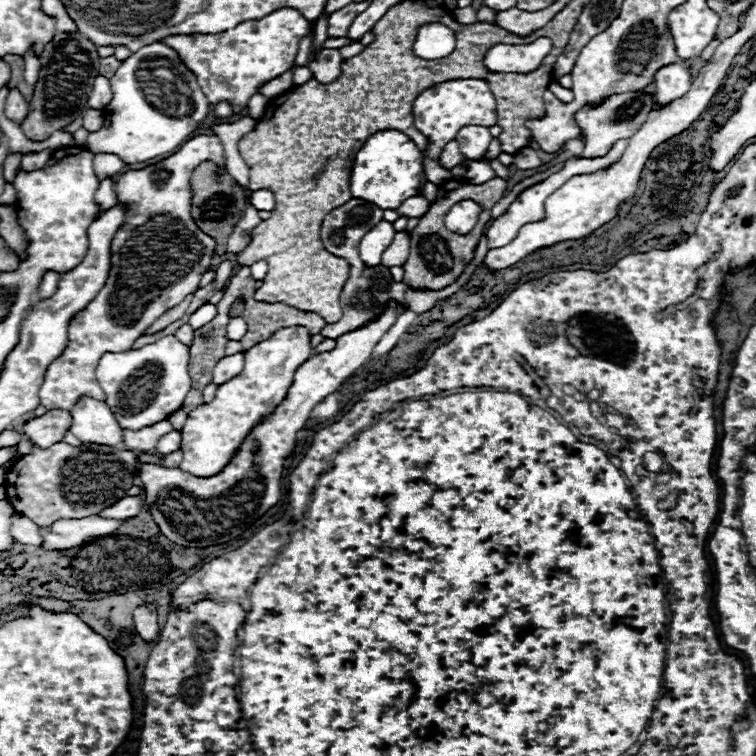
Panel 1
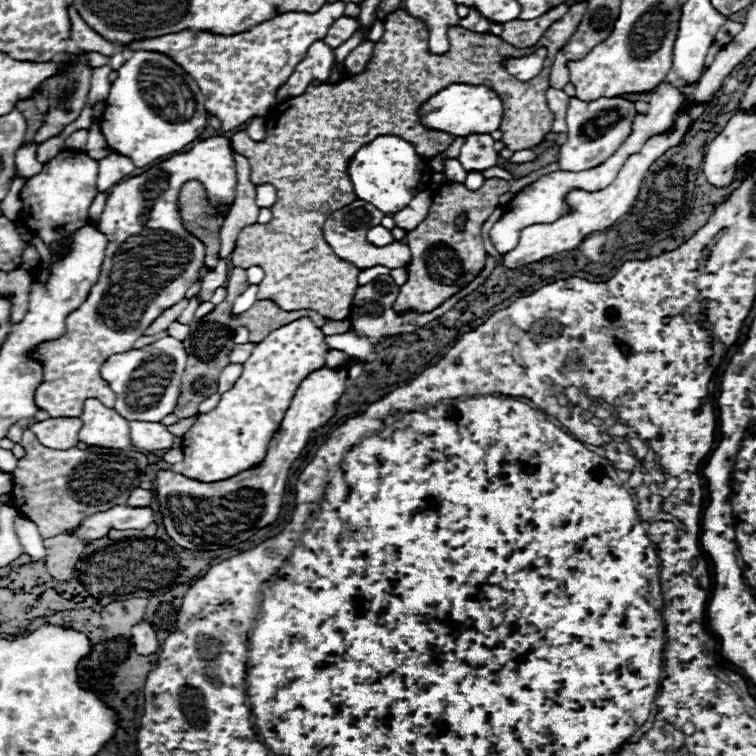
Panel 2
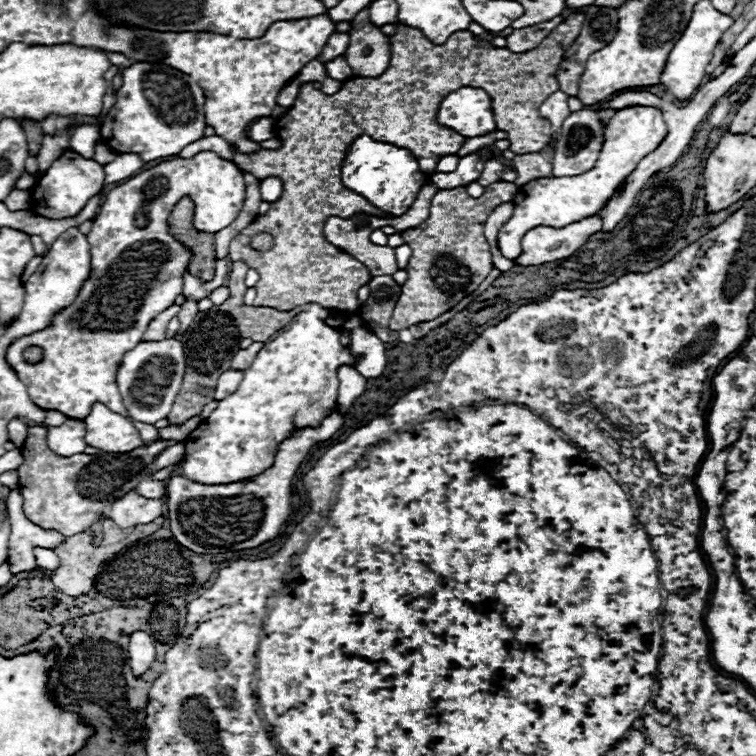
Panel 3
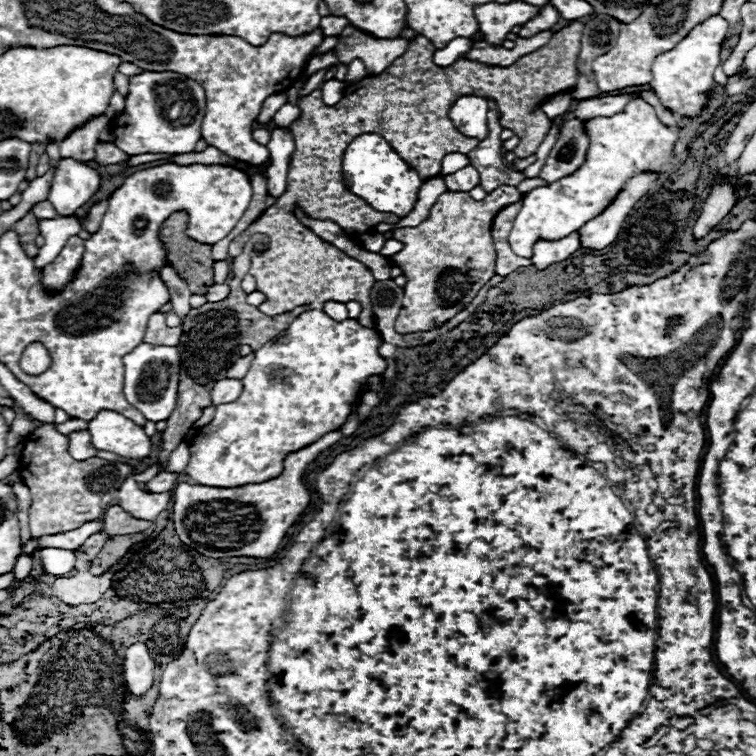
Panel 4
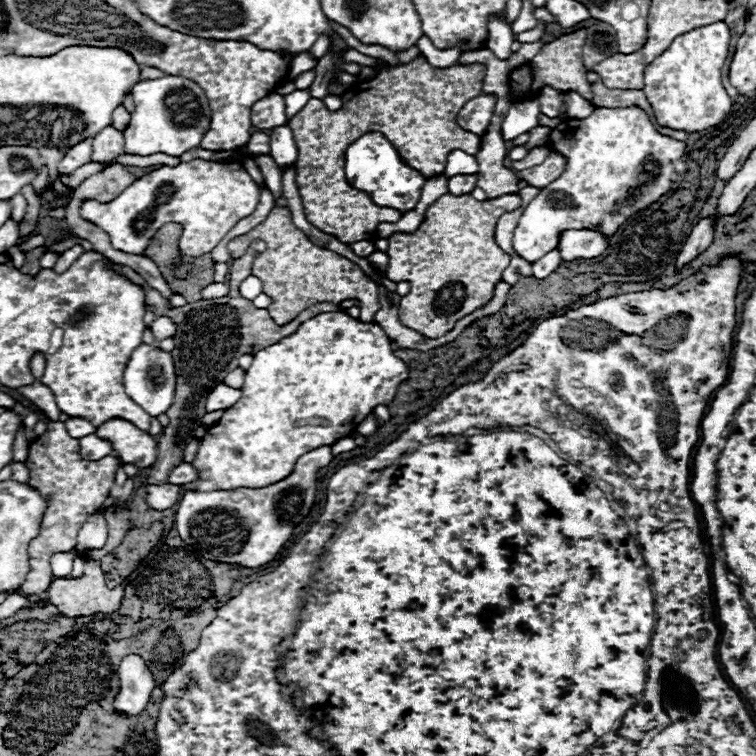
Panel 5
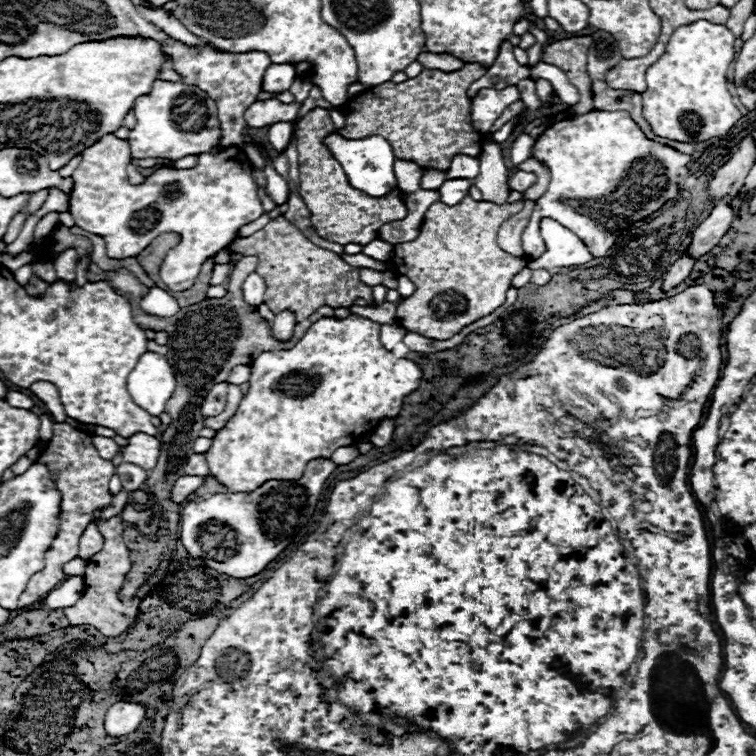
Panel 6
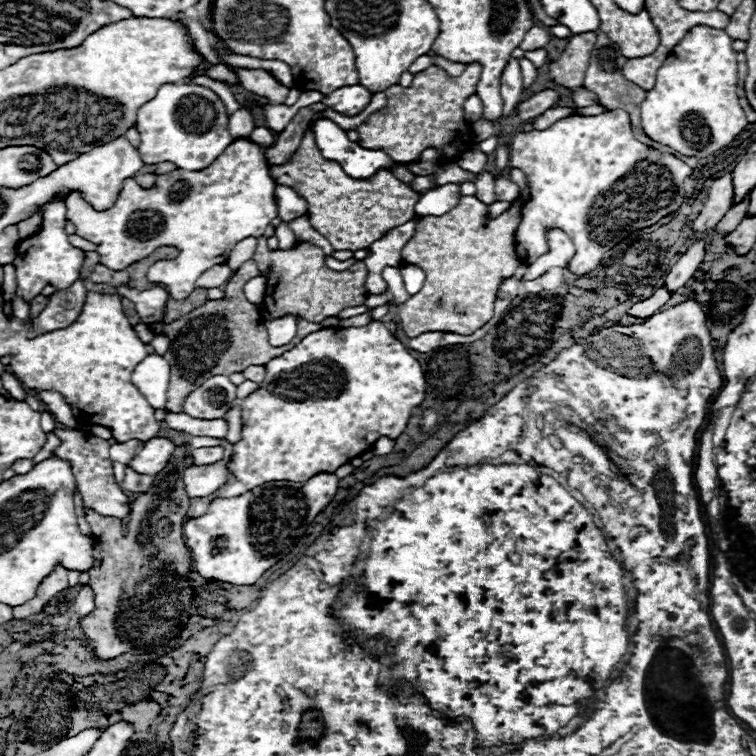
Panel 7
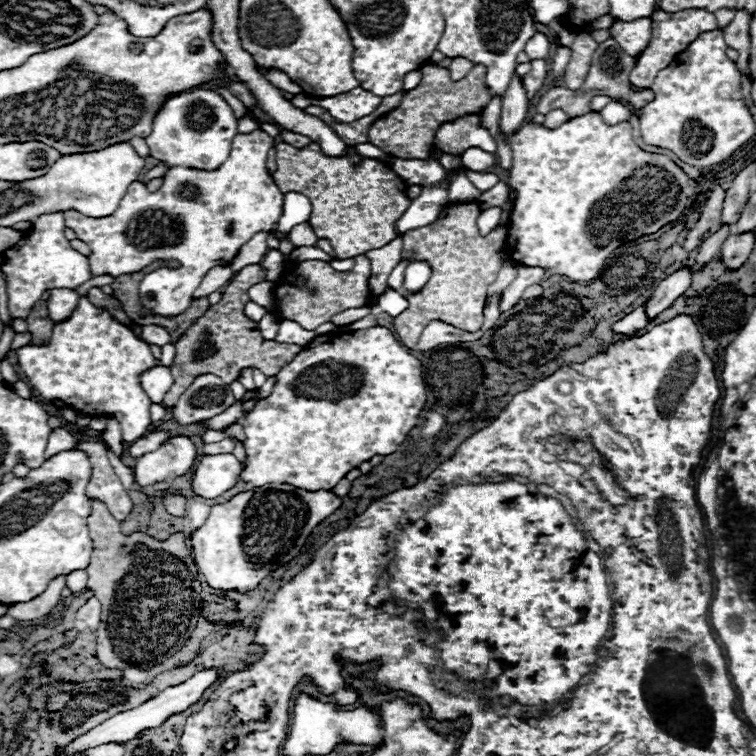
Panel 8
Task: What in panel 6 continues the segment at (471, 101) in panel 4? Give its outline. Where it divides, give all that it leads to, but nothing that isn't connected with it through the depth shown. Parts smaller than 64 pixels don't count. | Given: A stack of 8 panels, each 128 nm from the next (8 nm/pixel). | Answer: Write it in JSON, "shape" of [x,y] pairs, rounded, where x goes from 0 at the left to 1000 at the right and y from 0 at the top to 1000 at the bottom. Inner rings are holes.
{"shape":[[[681,112],[681,119],[659,120],[651,116],[639,116],[632,120],[624,132],[622,161],[632,175],[648,175],[653,159],[667,148],[669,140],[688,132],[688,122]]]}

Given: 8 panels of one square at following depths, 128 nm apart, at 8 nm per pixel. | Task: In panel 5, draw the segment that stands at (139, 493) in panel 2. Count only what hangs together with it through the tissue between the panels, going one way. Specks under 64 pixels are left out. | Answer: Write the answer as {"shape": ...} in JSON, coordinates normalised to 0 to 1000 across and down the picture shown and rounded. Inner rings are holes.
{"shape":[[[241,611],[238,616],[233,616],[233,619],[225,624],[222,638],[225,638],[225,640],[246,640],[246,638],[254,638],[254,635],[259,635],[259,632],[262,632],[262,624],[257,622],[257,616]]]}

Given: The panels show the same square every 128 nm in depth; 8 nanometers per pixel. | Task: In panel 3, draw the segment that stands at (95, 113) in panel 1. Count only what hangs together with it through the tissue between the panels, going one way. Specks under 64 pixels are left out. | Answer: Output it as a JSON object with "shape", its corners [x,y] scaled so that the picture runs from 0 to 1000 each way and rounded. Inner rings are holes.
{"shape":[[[130,188],[124,193],[124,212],[132,214],[132,217],[143,217],[153,209],[153,201],[140,190],[140,188]]]}

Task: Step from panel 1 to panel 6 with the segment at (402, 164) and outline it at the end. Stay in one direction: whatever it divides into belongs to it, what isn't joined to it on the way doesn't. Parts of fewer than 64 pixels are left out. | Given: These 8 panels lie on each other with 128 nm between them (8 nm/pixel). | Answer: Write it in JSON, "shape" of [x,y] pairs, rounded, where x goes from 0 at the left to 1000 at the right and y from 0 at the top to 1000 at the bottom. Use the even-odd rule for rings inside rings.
{"shape":[[[434,180],[431,193],[439,198],[442,209],[455,220],[455,228],[460,233],[463,246],[468,246],[471,251],[479,251],[495,262],[503,259],[513,259],[519,251],[529,251],[524,233],[521,233],[521,198],[513,190],[513,185],[508,185],[505,180],[487,180],[487,183],[476,183],[476,185],[458,185],[452,180]],[[561,225],[558,235],[556,235],[556,249],[561,249],[561,251],[574,251],[574,249],[582,249],[587,238],[590,238],[587,228],[569,228],[569,225]]]}

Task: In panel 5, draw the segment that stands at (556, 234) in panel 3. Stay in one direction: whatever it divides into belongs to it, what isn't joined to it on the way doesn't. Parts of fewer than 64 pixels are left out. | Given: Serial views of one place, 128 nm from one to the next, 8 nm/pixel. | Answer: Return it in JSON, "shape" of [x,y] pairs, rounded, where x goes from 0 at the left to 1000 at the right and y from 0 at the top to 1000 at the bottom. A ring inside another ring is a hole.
{"shape":[[[733,328],[728,336],[720,336],[714,344],[704,347],[704,362],[709,368],[722,368],[725,362],[730,362],[743,347],[743,339],[741,339],[741,331]]]}

